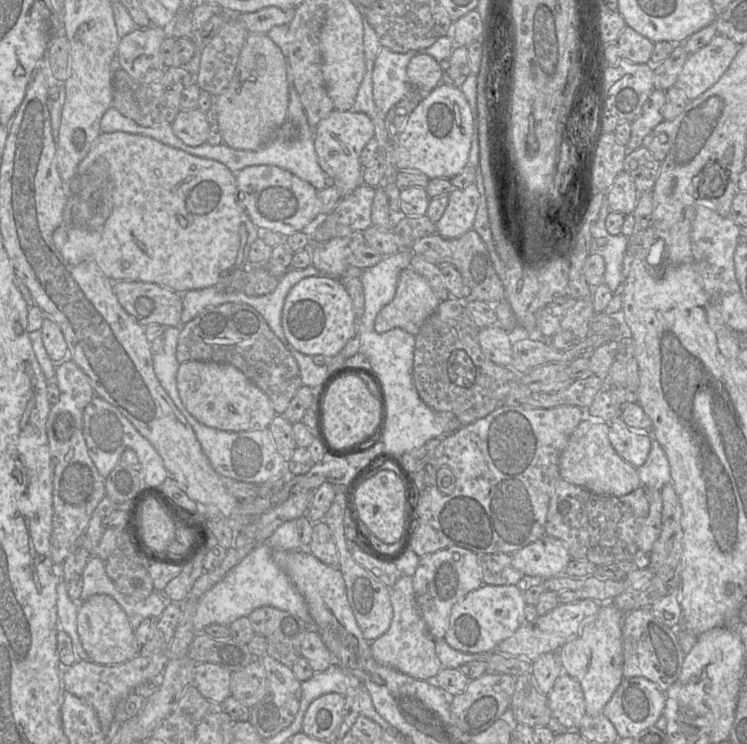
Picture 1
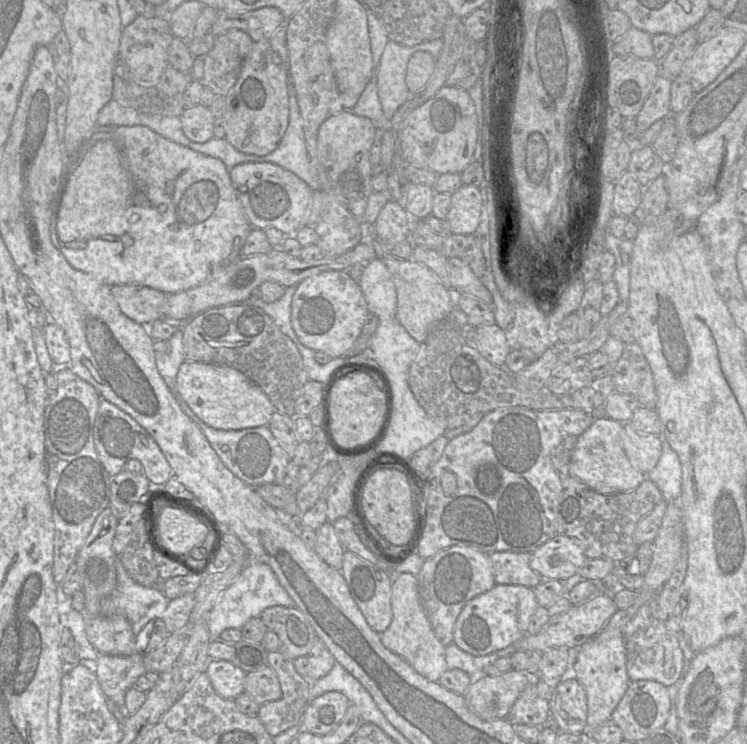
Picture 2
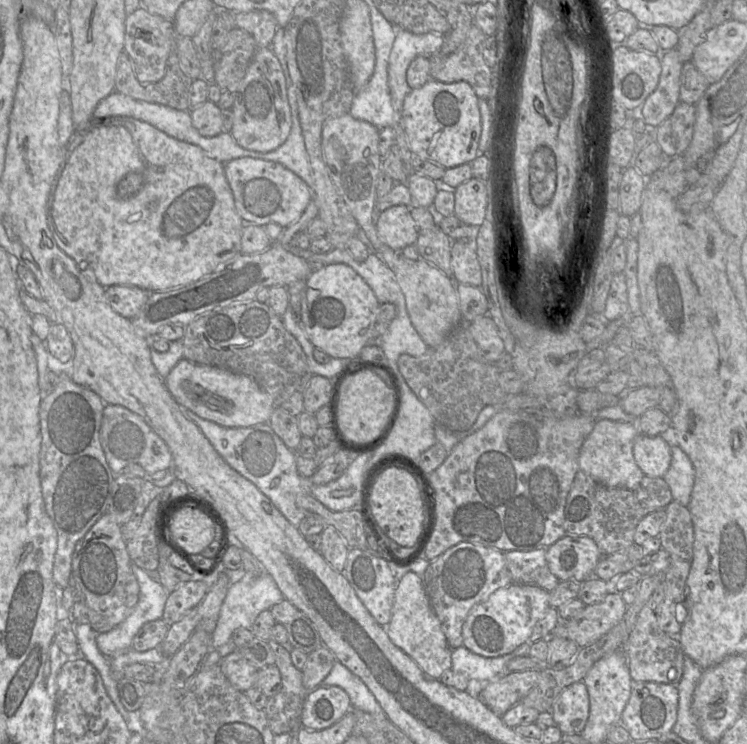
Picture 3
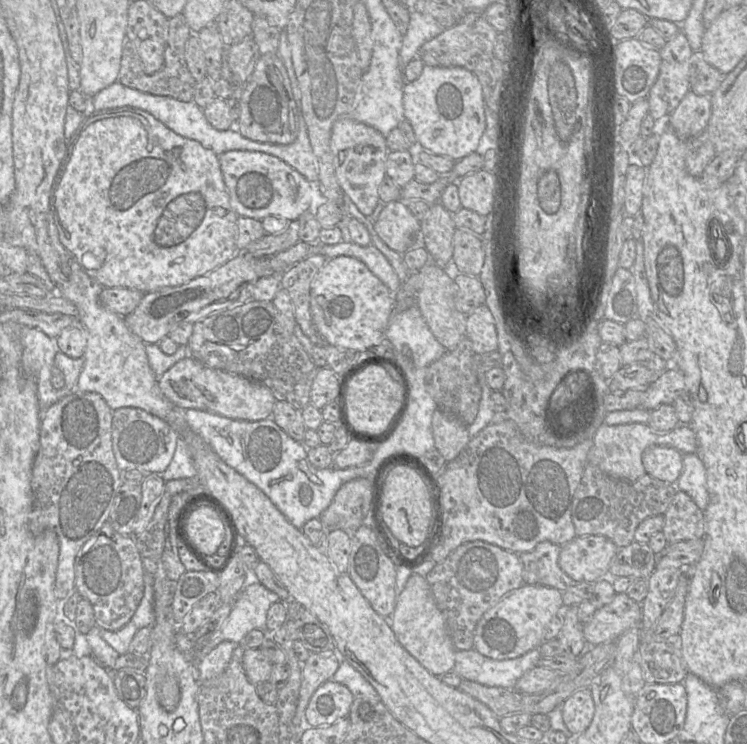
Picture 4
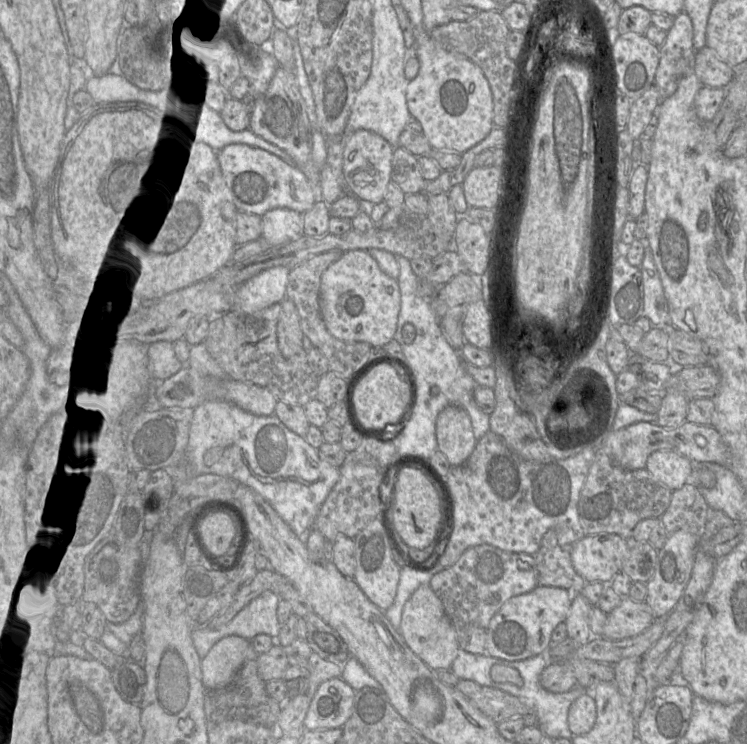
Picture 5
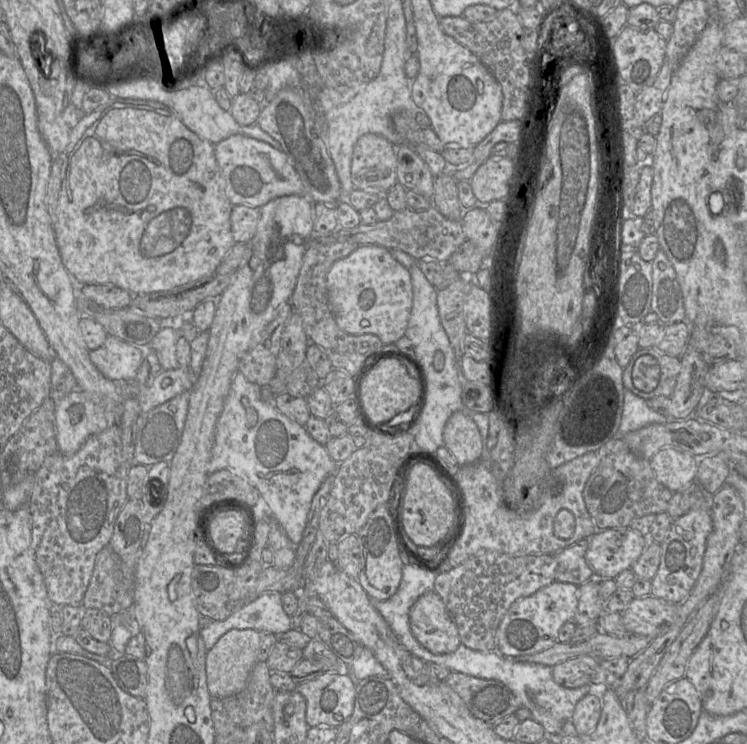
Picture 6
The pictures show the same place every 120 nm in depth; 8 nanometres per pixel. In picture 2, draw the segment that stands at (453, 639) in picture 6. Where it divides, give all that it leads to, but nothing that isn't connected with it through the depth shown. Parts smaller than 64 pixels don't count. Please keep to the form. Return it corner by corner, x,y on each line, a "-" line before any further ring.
403,572
392,582
392,622
380,634
383,645
407,661
419,674
430,681
438,681
448,670
445,659
445,646
436,637
418,593
417,576

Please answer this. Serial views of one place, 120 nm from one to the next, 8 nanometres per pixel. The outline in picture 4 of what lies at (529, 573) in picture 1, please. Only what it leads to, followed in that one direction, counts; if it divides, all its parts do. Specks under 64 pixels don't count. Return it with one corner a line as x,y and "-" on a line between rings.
602,535
576,536
561,546
558,563
560,568
576,582
595,583
607,578
611,561
619,548
609,538

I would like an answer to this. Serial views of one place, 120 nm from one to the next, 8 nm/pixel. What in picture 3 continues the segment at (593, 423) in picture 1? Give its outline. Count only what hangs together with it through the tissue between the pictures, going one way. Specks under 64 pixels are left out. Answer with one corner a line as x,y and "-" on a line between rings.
597,419
580,448
579,469
606,487
636,489
645,476
633,456
634,440
639,434
637,423

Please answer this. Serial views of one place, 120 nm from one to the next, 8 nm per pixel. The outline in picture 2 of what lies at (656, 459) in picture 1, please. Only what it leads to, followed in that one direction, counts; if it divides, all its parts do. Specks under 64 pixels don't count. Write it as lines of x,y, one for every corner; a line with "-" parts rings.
662,442
662,454
656,466
646,474
646,477
656,484
663,495
664,501
679,503
682,466
679,456
669,443

